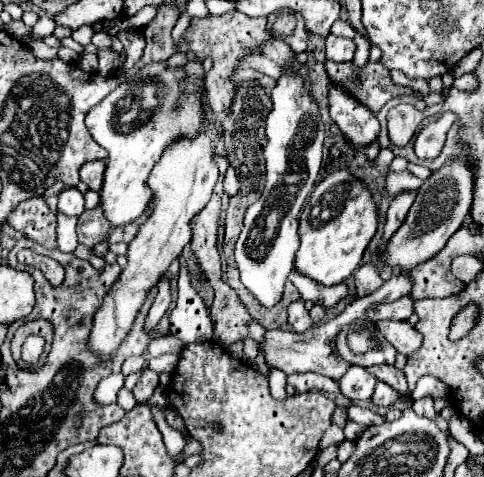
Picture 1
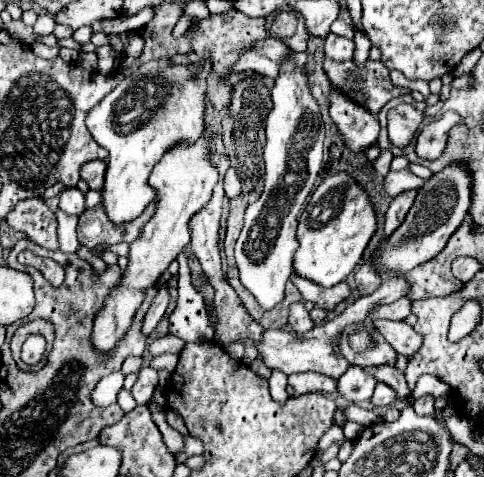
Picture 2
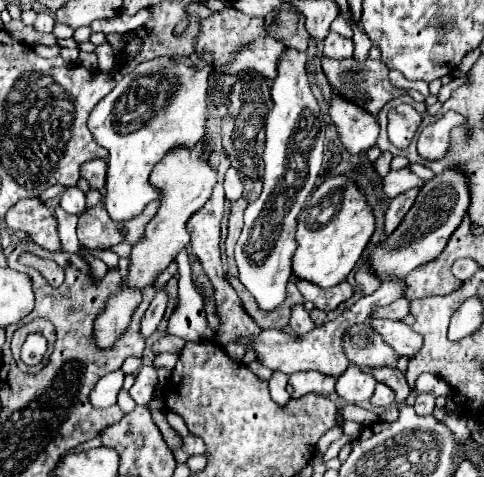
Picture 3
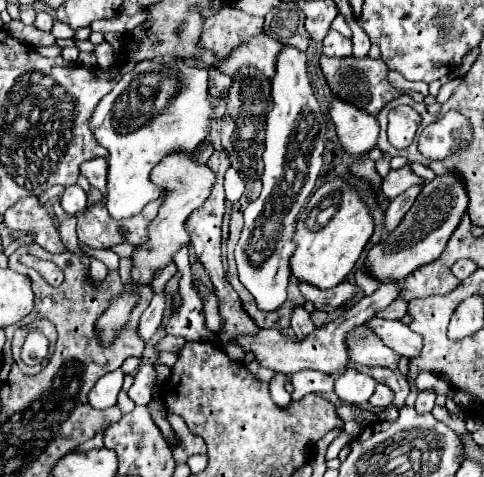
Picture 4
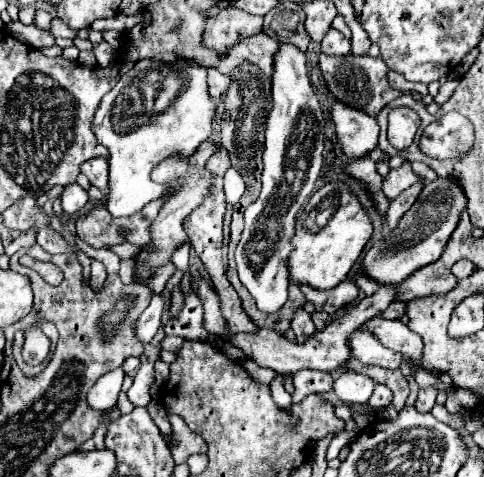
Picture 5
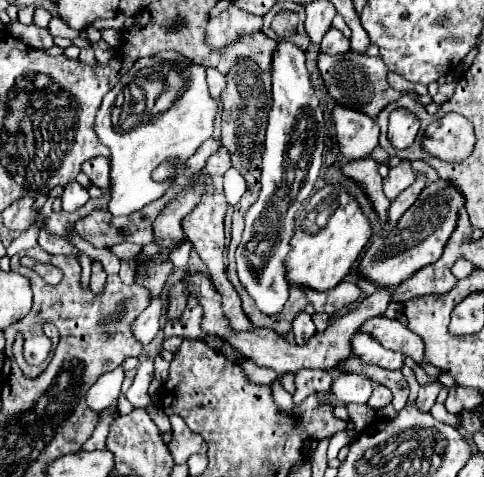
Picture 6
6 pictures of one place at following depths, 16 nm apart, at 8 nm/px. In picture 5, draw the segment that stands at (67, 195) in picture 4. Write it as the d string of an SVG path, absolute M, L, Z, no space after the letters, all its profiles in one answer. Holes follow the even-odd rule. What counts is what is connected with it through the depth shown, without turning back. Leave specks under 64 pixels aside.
M74 182L74 184L64 186L64 194L62 194L64 212L76 212L76 210L84 208L86 202L88 202L88 192L80 184Z

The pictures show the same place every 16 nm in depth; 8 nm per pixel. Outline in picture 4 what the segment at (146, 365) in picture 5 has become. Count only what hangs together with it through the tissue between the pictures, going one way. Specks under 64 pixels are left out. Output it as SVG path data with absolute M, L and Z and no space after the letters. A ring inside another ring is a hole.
M144 362L144 364L138 368L138 374L134 376L132 388L128 390L130 400L132 400L136 406L146 406L146 404L152 400L152 386L154 386L154 382L156 382L154 364Z

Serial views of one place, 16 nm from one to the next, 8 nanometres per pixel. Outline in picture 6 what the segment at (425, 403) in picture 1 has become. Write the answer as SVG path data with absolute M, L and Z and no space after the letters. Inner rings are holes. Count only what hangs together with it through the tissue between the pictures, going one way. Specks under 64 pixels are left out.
M426 384L426 386L420 386L418 390L418 398L416 398L416 406L422 410L422 412L428 412L434 402L436 402L436 396L440 392L440 384Z

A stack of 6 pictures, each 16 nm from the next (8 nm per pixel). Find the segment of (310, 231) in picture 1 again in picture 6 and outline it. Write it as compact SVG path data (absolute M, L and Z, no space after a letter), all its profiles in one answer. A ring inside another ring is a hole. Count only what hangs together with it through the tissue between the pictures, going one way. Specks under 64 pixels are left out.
M324 186L296 214L290 252L284 260L288 284L298 288L312 288L316 292L334 288L346 278L370 236L372 228L356 200L350 198L340 186Z

